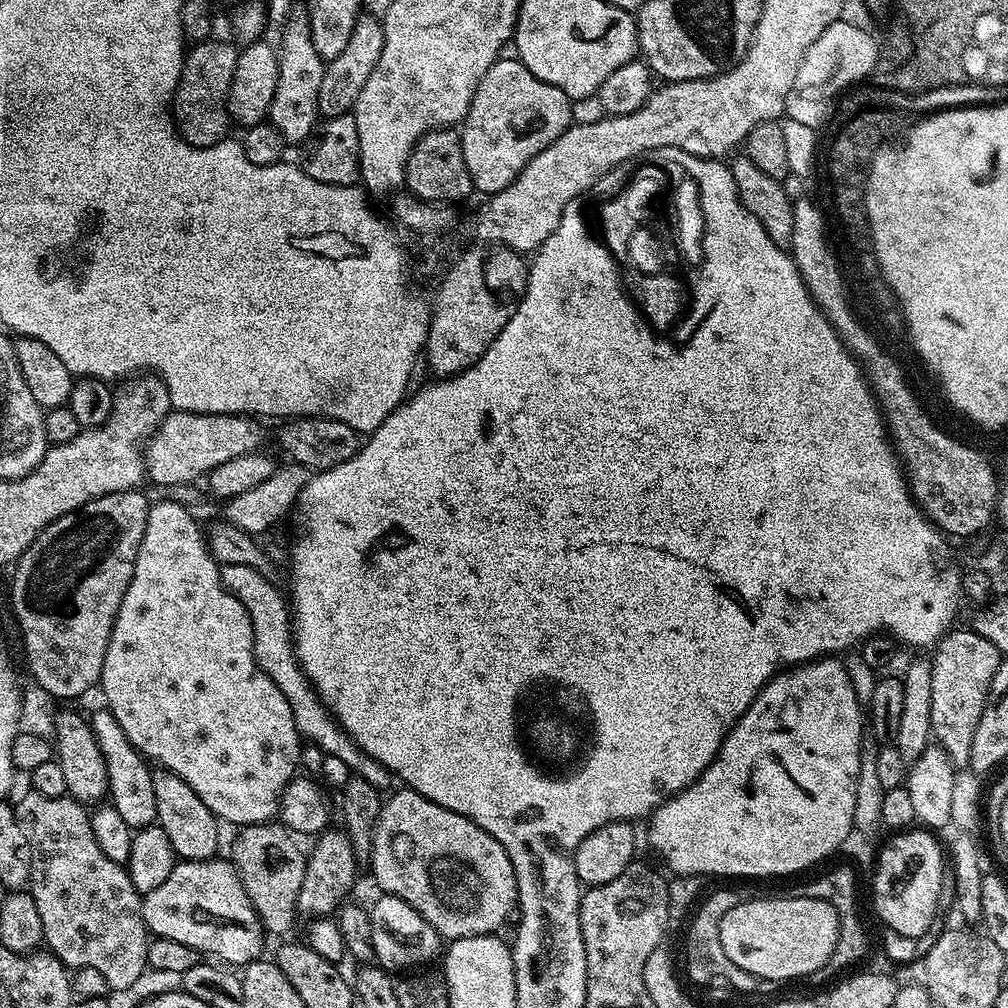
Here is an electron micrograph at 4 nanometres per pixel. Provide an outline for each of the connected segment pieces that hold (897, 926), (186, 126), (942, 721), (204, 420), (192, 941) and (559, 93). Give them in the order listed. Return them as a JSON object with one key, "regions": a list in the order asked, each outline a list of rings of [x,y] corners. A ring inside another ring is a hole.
{"regions":[[[[900,830],[875,857],[876,877],[872,880],[872,900],[880,915],[881,925],[900,936],[922,936],[927,933],[940,909],[940,895],[944,892],[946,856],[942,844],[928,830]]],[[[207,38],[193,43],[187,49],[180,81],[172,96],[171,113],[180,134],[194,148],[205,148],[225,139],[224,120],[226,121],[226,97],[228,84],[232,81],[232,71],[236,69],[238,48],[235,43]]],[[[971,627],[949,631],[940,641],[931,657],[931,715],[932,736],[939,747],[946,750],[952,763],[967,765],[971,761],[974,732],[988,705],[988,692],[992,689],[994,674],[1001,662],[1001,654],[981,632]],[[957,631],[957,632],[956,632]]],[[[169,412],[143,445],[147,479],[156,484],[188,484],[199,476],[207,477],[222,462],[230,462],[230,458],[257,451],[261,447],[260,428],[255,422],[244,414],[207,416],[204,412]]],[[[213,858],[211,860],[180,860],[170,870],[170,878],[157,886],[155,890],[143,893],[142,907],[144,910],[144,925],[149,933],[156,938],[170,938],[174,942],[182,942],[182,946],[190,946],[197,954],[215,958],[228,966],[243,966],[252,960],[261,959],[266,933],[259,916],[248,902],[248,895],[236,872],[236,865],[231,859]]],[[[501,58],[486,70],[462,121],[460,141],[473,189],[491,194],[506,190],[514,178],[546,146],[572,124],[572,100],[562,90],[542,82],[519,59]]]]}

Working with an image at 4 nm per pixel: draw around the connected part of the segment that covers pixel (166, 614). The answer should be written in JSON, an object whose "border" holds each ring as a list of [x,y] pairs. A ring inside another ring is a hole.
{"border":[[[164,500],[161,504],[153,503],[146,518],[146,534],[142,534],[142,546],[138,546],[138,558],[134,562],[134,574],[126,594],[122,598],[122,606],[118,606],[118,614],[114,622],[114,630],[110,634],[110,646],[106,646],[106,662],[102,666],[99,687],[104,688],[104,696],[108,699],[107,711],[114,714],[118,726],[126,734],[126,738],[141,756],[149,761],[157,760],[161,769],[173,772],[215,815],[217,821],[235,826],[246,824],[267,824],[279,813],[280,796],[289,780],[293,779],[301,759],[302,737],[295,726],[294,714],[290,710],[290,702],[286,702],[286,694],[278,690],[265,672],[256,664],[254,650],[254,634],[250,614],[246,614],[246,606],[224,589],[220,577],[221,565],[208,550],[205,533],[200,532],[196,520],[176,500]]]}

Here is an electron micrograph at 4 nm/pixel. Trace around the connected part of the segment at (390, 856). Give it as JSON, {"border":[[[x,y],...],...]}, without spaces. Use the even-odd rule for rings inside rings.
{"border":[[[404,786],[399,790],[401,792],[393,791],[388,797],[393,796],[383,801],[373,838],[370,867],[379,891],[410,902],[410,906],[414,906],[414,910],[418,910],[418,914],[422,914],[448,942],[500,930],[496,928],[503,926],[504,919],[511,912],[513,915],[518,904],[516,871],[504,847],[470,818],[430,802],[413,788]]]}

